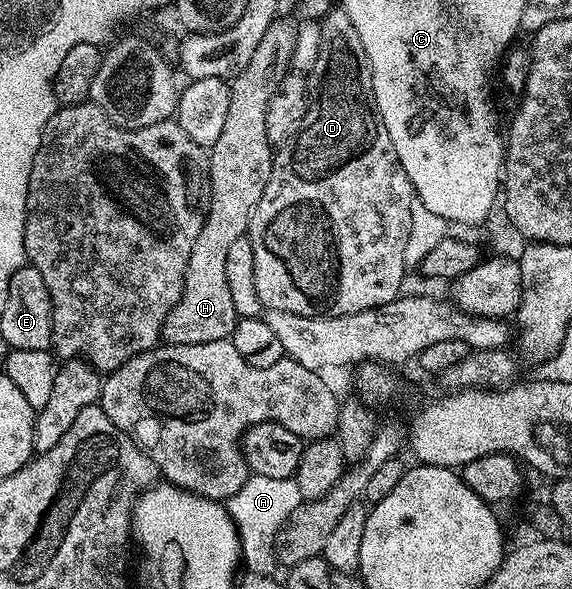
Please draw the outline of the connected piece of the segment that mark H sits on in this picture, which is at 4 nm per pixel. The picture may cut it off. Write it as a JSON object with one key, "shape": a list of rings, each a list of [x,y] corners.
{"shape":[[[277,18],[269,26],[269,30],[265,30],[265,38],[261,38],[261,43],[257,45],[257,50],[253,50],[253,58],[249,58],[249,66],[245,66],[245,70],[241,70],[230,81],[231,97],[229,98],[229,115],[225,118],[225,127],[221,130],[221,134],[217,137],[217,142],[209,150],[209,167],[207,169],[207,178],[209,181],[209,203],[207,205],[207,217],[203,223],[201,234],[195,243],[195,249],[191,255],[191,260],[187,263],[187,279],[183,285],[183,293],[177,302],[177,306],[173,306],[173,310],[169,310],[169,314],[163,323],[162,339],[169,344],[200,344],[201,342],[217,342],[230,338],[235,329],[235,321],[237,319],[233,310],[233,298],[229,295],[229,282],[225,278],[225,254],[233,246],[233,242],[237,242],[237,238],[247,235],[247,227],[251,221],[253,210],[257,206],[257,202],[261,202],[261,194],[265,194],[265,186],[269,182],[269,174],[271,173],[271,161],[273,159],[273,146],[269,142],[269,134],[265,134],[265,110],[269,110],[269,98],[273,98],[273,94],[277,90],[277,86],[287,75],[292,67],[292,56],[294,54],[295,32],[292,25],[287,25],[283,18]]]}

